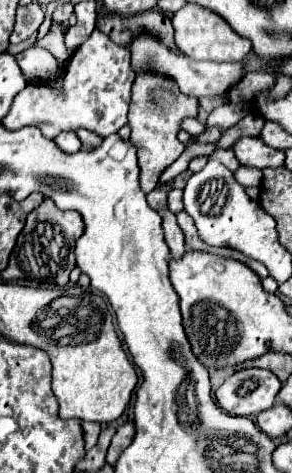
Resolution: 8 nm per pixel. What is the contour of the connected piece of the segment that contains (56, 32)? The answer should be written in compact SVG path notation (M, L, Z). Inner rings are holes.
M51 24L49 32L37 40L37 46L49 50L57 62L59 62L59 68L67 68L67 62L71 60L71 54L65 46L65 34L63 34L63 28L59 24Z

